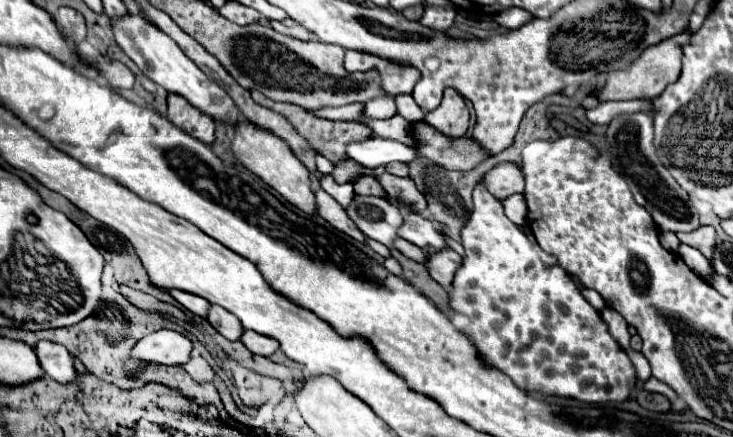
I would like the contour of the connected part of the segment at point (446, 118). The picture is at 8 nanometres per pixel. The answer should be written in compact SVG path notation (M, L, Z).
M447 88L441 104L433 112L429 112L425 116L425 120L431 126L439 128L443 134L465 136L465 132L467 132L467 106L465 106L463 98L453 88Z

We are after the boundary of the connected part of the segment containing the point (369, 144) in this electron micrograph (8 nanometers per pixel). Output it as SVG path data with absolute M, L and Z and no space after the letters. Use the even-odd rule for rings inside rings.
M373 136L369 140L349 144L347 156L359 162L363 168L377 168L377 166L387 166L391 162L413 162L419 158L419 152L415 150L415 146Z

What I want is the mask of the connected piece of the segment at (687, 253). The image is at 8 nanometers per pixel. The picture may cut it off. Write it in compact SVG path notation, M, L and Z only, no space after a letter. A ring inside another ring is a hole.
M681 244L677 254L687 262L687 266L697 274L697 276L703 276L703 280L713 280L713 266L711 262L697 250L697 248L691 248L687 244Z

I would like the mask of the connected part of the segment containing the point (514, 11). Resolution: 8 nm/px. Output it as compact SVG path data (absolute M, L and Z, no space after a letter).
M507 8L503 10L501 14L495 16L495 20L503 26L503 28L509 28L509 30L517 30L521 28L523 24L527 24L531 18L531 12L523 10L523 8Z

